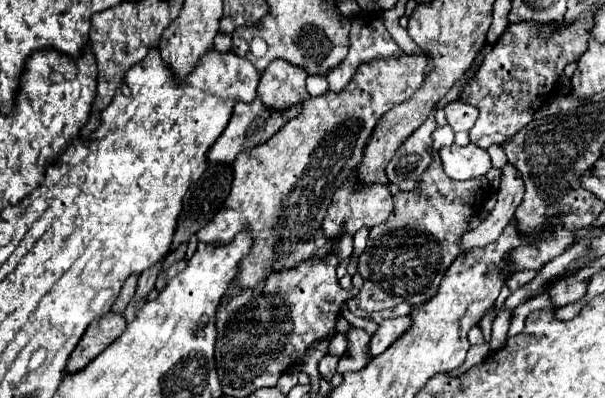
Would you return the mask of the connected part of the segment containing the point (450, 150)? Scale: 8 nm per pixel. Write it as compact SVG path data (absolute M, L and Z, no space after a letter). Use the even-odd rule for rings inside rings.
M467 144L467 146L445 146L439 150L445 174L453 180L471 180L483 176L491 168L491 158L487 150Z

